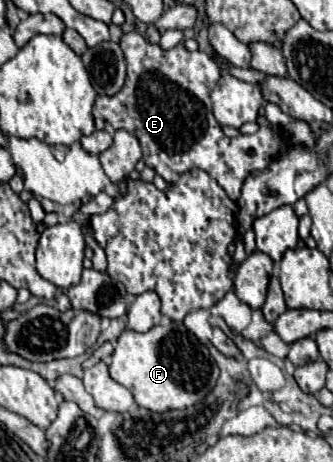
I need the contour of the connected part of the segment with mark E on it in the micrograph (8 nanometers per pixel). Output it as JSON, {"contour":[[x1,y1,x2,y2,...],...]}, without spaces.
{"contour":[[137,31,123,35,119,45,127,63,125,85,113,97,99,95,95,109,115,131,125,129,139,139,145,165,153,167,167,183,177,183,185,171,201,169,225,189,229,199,237,201,243,179,251,171,265,169,285,151,287,141,265,117,259,117,261,127,257,133,233,139,225,137,221,125,211,113,209,99,211,87,219,81,221,71,207,53,189,53,181,43,165,51,159,45,149,43]]}

